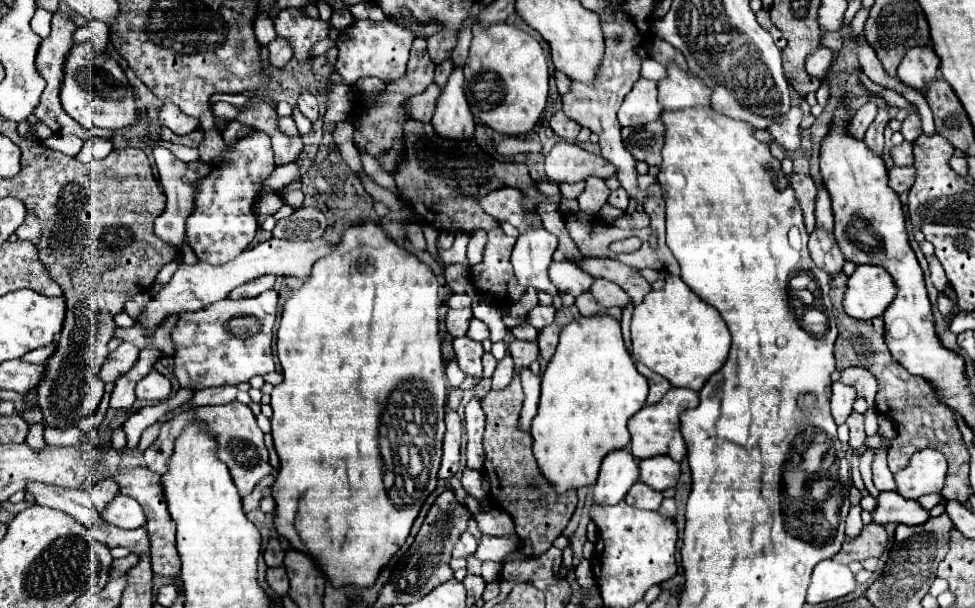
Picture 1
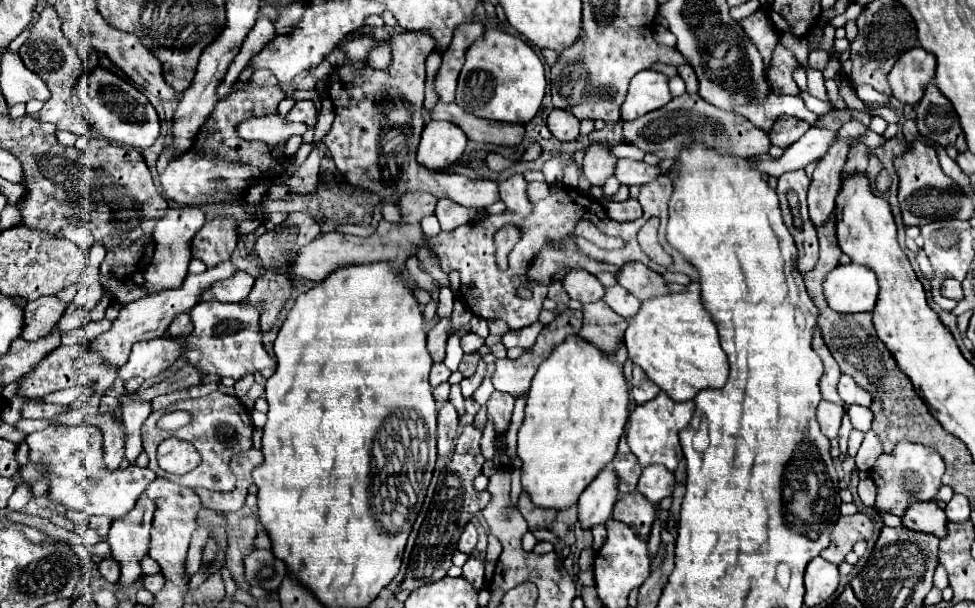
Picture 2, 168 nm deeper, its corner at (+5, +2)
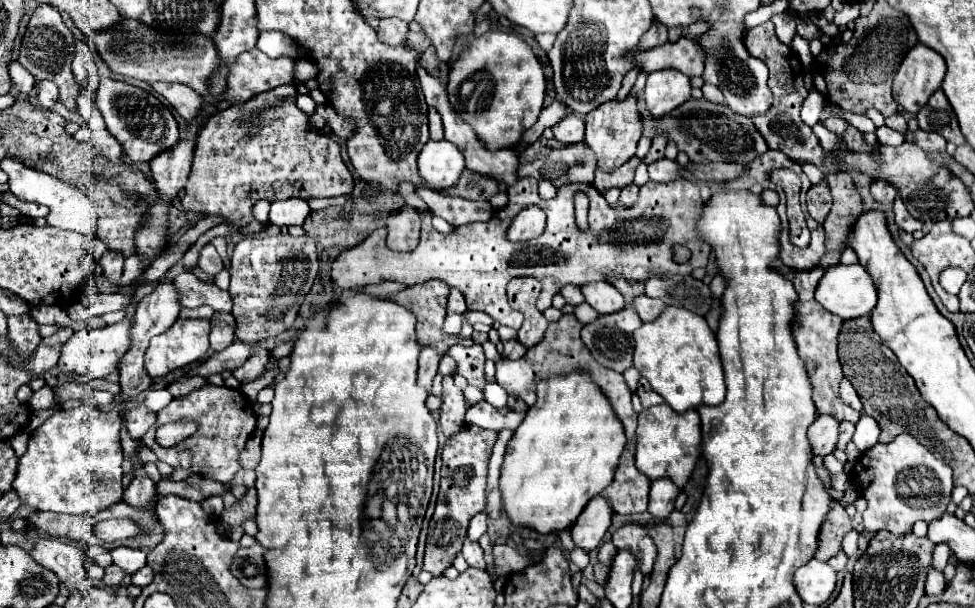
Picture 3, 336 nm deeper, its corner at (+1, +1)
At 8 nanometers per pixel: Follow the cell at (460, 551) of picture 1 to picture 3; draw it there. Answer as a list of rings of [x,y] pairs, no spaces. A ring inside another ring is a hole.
[[[484,511],[478,513],[476,517],[472,517],[472,521],[470,521],[470,529],[468,529],[468,537],[470,537],[470,539],[478,541],[480,535],[486,533],[486,519],[488,519],[488,517],[486,517]]]

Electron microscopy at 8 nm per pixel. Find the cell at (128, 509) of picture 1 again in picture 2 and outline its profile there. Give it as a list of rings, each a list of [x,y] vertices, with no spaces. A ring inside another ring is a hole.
[[[48,426],[42,432],[28,434],[26,444],[30,446],[30,460],[48,466],[50,498],[86,516],[108,516],[110,520],[124,518],[134,508],[148,480],[156,478],[150,468],[138,468],[136,464],[106,472],[102,462],[102,432],[96,426]]]

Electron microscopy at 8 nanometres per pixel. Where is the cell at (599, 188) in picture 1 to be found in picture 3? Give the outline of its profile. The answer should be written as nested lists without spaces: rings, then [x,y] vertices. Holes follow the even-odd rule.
[[[628,95],[622,101],[610,99],[586,115],[586,143],[598,157],[602,171],[614,171],[624,165],[636,153],[636,143],[642,137],[642,119],[636,107],[636,95]]]

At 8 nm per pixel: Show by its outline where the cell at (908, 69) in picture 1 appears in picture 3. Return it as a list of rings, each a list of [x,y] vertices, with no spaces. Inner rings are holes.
[[[918,43],[904,57],[892,85],[892,97],[910,115],[916,115],[930,95],[940,89],[946,75],[946,61],[934,49]]]

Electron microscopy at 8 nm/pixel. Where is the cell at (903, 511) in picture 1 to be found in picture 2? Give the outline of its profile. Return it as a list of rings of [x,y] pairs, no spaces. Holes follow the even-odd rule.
[[[934,500],[930,502],[914,502],[906,508],[902,516],[904,528],[918,530],[918,532],[934,532],[934,536],[942,538],[946,534],[946,514],[936,506]]]

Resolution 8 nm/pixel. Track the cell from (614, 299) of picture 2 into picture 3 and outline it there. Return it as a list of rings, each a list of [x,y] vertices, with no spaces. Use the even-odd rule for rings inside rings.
[[[640,295],[640,297],[636,297],[632,307],[636,307],[642,321],[654,321],[666,309],[666,303],[652,299],[652,297],[646,297],[646,295]]]

